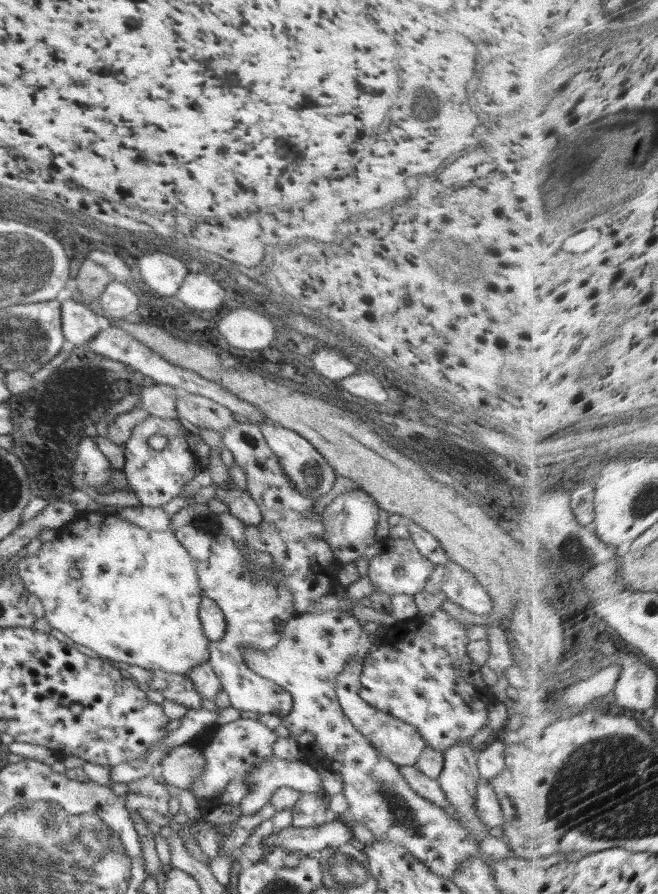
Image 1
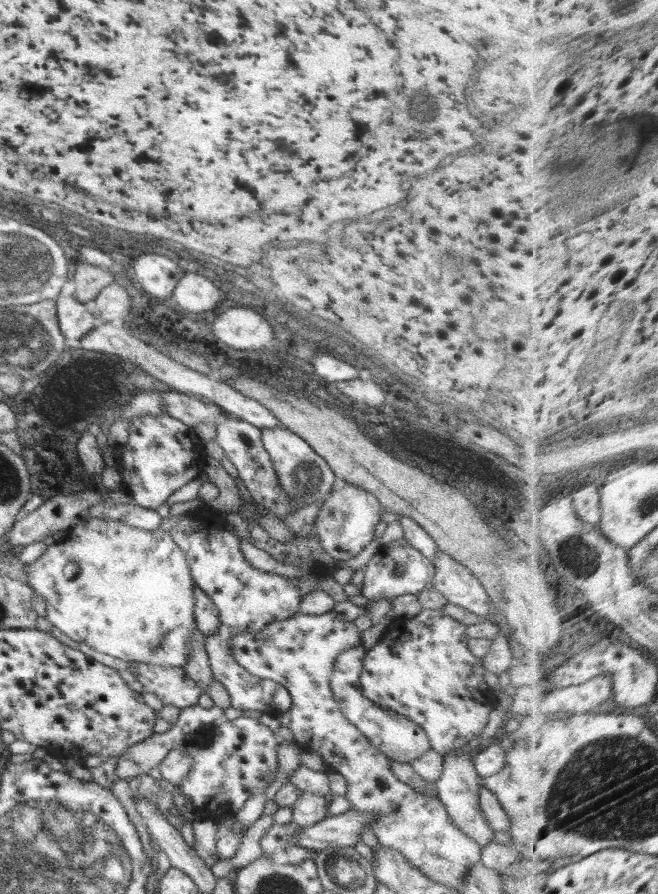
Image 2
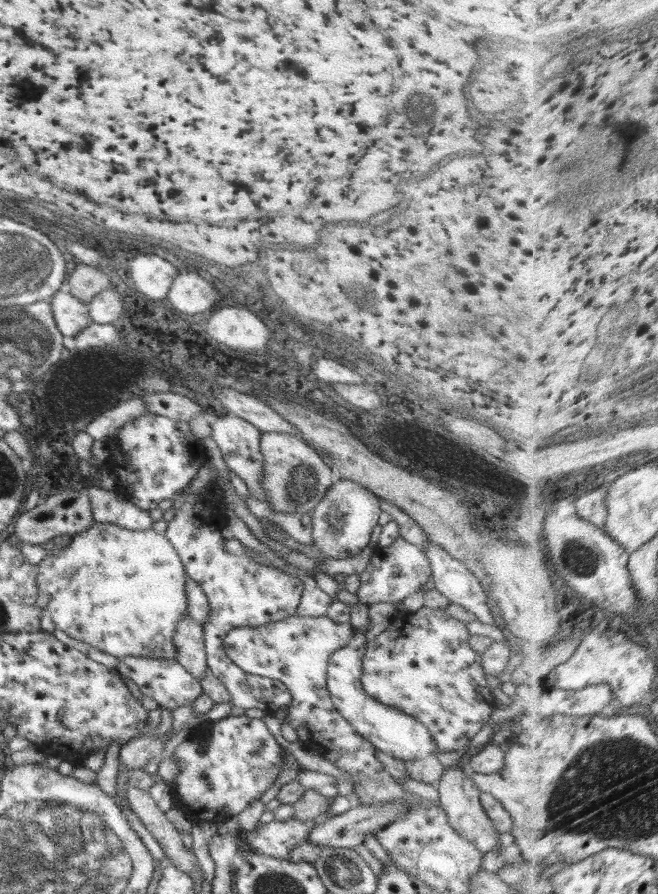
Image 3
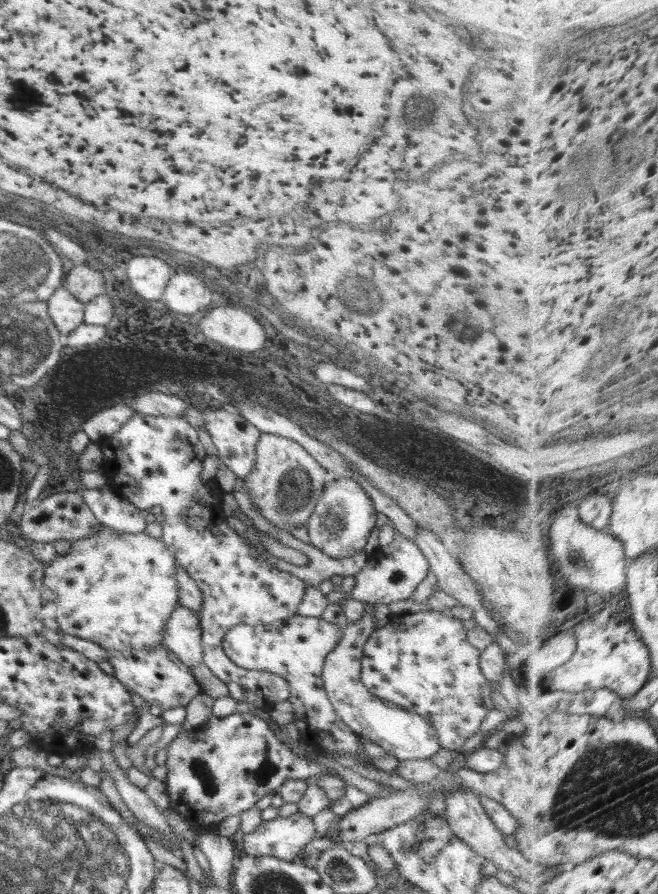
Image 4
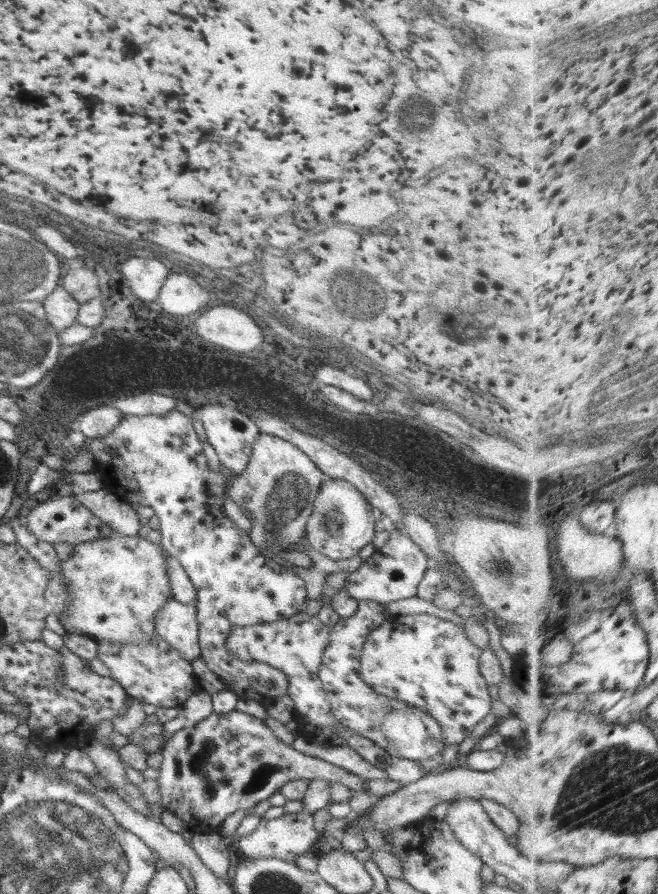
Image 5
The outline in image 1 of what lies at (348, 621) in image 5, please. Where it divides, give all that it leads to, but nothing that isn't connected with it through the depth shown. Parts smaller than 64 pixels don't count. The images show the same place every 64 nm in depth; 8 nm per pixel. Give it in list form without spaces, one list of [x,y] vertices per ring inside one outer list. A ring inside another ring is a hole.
[[[352,655],[352,657],[348,659],[346,667],[338,673],[336,683],[334,683],[338,704],[340,704],[345,717],[350,720],[351,724],[363,736],[366,736],[369,744],[372,745],[374,749],[377,749],[383,756],[386,756],[388,760],[398,767],[415,767],[418,758],[427,748],[426,742],[420,735],[420,732],[410,724],[407,724],[407,722],[390,716],[386,712],[379,711],[365,700],[362,700],[358,691],[361,687],[360,675],[364,665],[364,660]]]

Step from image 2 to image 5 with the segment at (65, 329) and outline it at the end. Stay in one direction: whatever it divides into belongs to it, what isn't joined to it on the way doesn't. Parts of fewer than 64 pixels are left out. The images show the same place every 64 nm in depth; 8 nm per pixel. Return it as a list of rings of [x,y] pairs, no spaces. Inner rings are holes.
[[[59,284],[54,292],[41,300],[46,319],[56,332],[77,323],[77,313],[80,304],[66,292],[66,289]]]

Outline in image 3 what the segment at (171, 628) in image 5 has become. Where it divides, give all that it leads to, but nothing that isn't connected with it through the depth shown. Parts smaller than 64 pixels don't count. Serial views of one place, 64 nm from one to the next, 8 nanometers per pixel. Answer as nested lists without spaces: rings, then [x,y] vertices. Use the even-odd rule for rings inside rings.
[[[184,613],[174,631],[174,648],[176,648],[176,660],[194,678],[202,677],[204,671],[208,669],[203,636],[203,626],[188,613]]]

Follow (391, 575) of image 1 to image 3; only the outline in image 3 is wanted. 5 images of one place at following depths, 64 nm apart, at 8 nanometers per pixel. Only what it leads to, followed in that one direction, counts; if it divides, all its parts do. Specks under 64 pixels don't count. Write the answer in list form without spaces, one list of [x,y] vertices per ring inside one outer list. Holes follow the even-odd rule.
[[[399,536],[389,546],[376,546],[371,552],[371,558],[364,572],[359,574],[360,587],[355,592],[358,600],[364,604],[389,602],[395,604],[408,598],[410,594],[425,588],[426,582],[432,576],[432,568],[426,553],[415,544]]]

